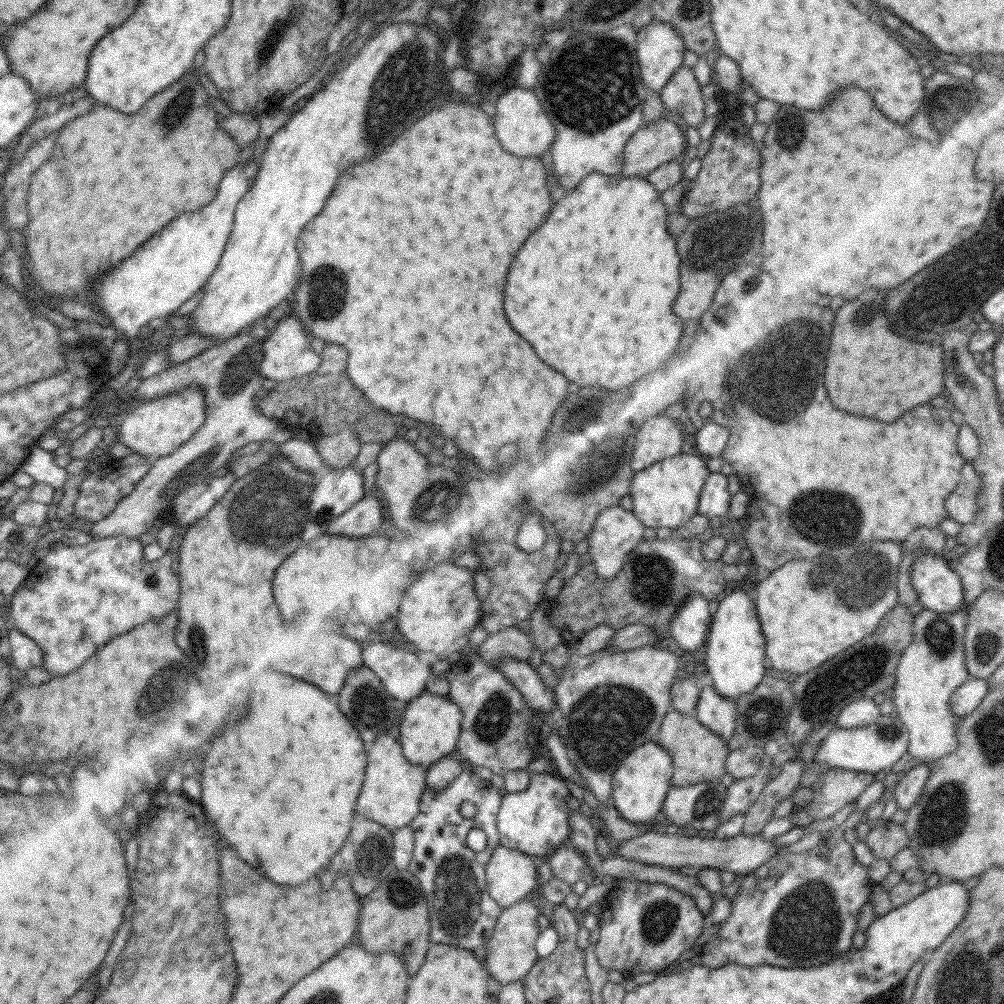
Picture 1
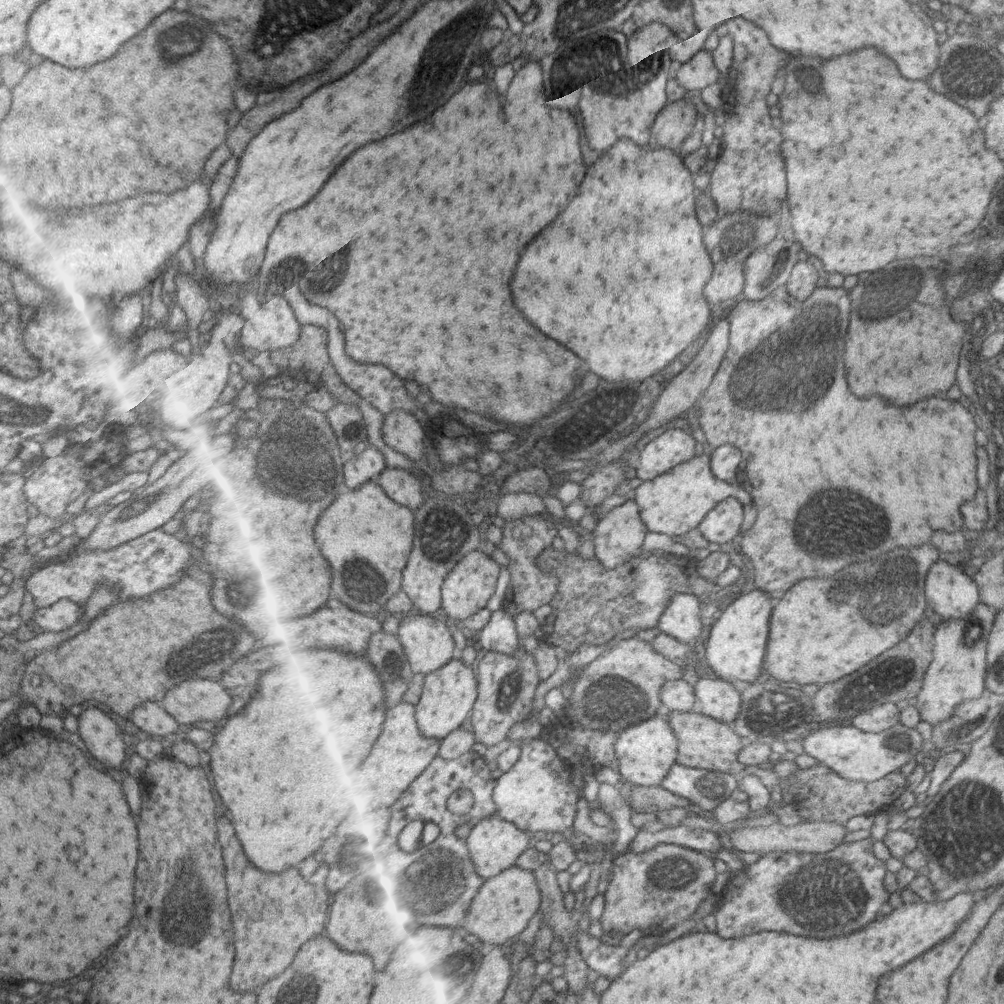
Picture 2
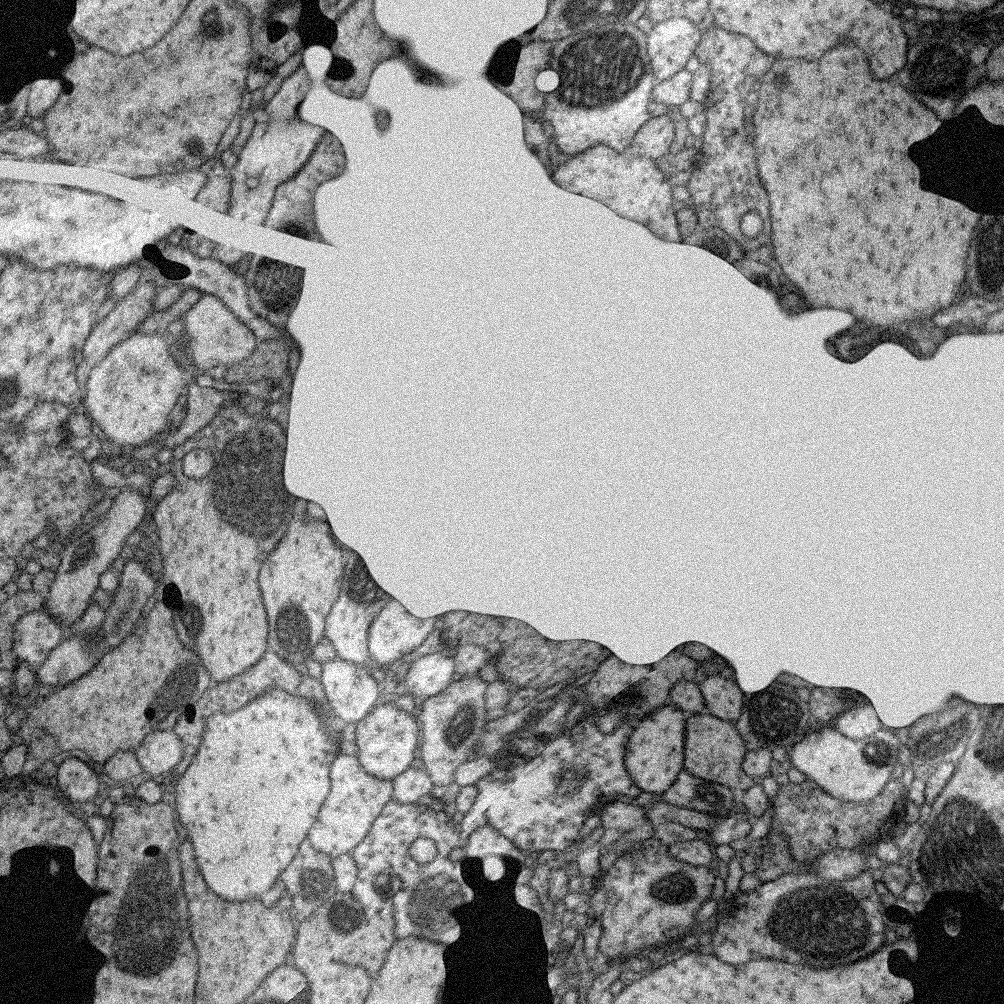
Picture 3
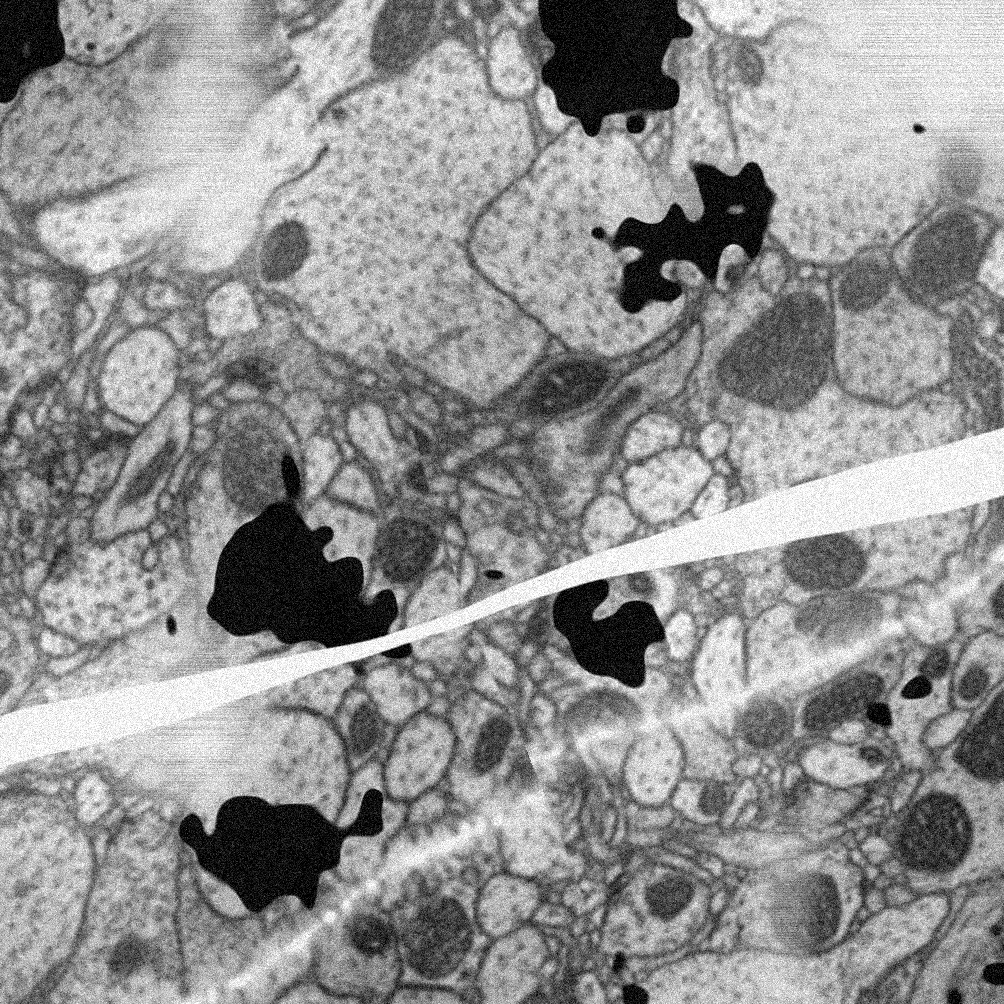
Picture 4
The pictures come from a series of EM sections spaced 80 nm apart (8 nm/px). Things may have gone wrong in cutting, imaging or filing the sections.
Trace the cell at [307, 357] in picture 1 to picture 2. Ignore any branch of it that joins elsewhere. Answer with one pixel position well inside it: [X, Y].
[266, 323]

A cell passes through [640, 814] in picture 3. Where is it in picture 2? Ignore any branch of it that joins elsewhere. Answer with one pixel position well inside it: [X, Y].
[617, 806]

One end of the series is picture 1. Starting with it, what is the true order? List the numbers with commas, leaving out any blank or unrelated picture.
1, 4, 2, 3

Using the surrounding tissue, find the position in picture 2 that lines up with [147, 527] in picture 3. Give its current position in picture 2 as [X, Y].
[197, 498]

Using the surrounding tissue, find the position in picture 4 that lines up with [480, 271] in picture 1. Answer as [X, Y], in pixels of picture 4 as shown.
[452, 216]

